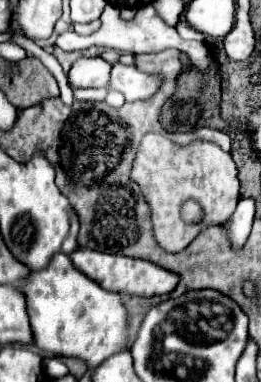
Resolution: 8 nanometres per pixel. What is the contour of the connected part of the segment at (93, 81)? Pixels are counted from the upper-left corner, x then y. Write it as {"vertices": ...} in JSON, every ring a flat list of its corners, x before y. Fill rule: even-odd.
{"vertices":[[83,57,73,63,71,71,67,73,69,85,73,87,107,87,111,63,101,57]]}

